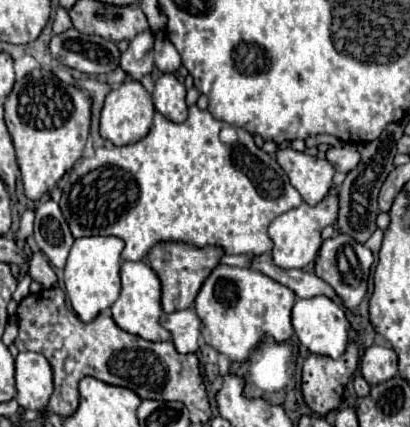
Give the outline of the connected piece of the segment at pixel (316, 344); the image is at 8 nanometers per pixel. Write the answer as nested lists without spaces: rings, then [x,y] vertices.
[[[312,297],[312,299],[296,299],[292,307],[292,327],[298,335],[300,343],[308,347],[312,353],[328,355],[338,359],[346,351],[348,343],[348,321],[344,321],[344,311],[328,297]]]

